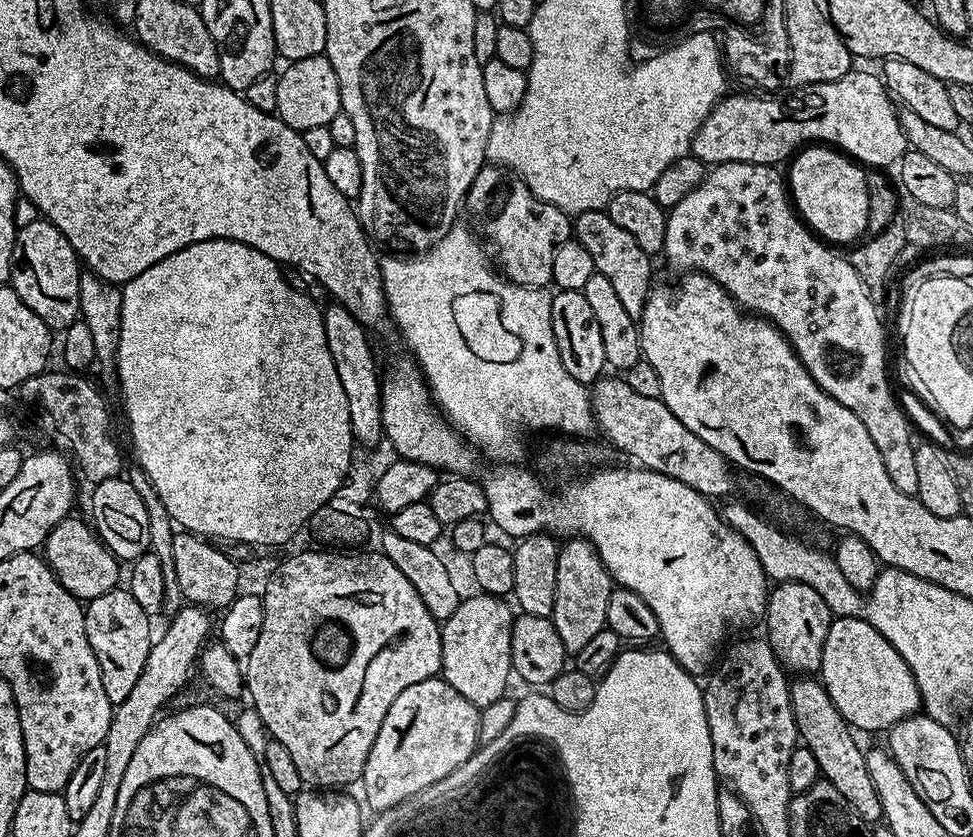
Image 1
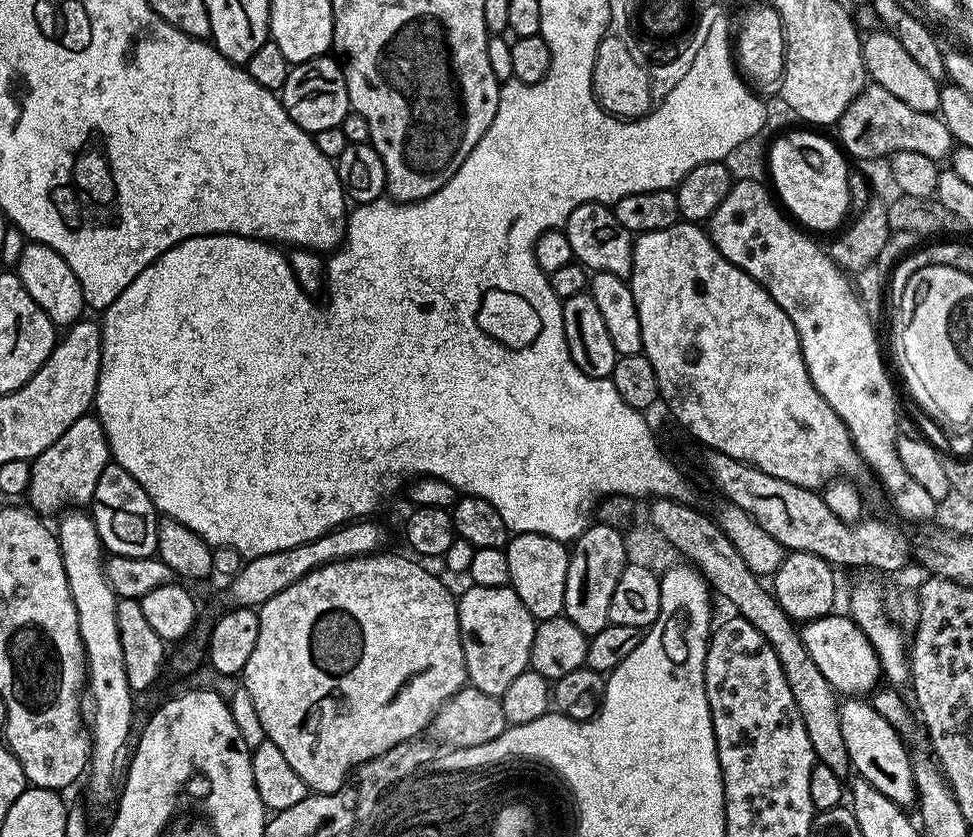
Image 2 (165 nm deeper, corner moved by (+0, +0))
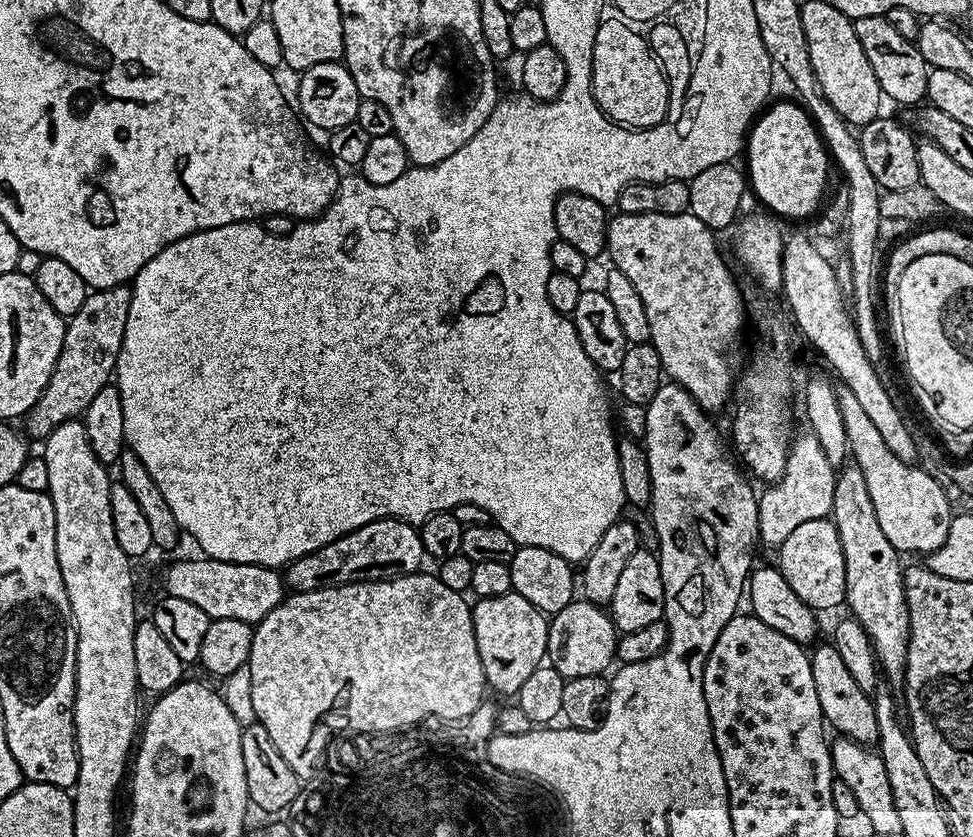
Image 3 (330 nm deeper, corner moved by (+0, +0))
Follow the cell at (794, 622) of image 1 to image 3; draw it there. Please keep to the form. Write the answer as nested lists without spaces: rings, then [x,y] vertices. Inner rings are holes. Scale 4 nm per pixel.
[[[825,518],[816,521],[804,522],[791,531],[790,536],[779,544],[780,561],[778,567],[786,582],[790,582],[790,590],[802,598],[813,610],[820,608],[836,608],[845,603],[846,594],[846,558],[842,558],[842,542],[838,538],[838,530],[833,526],[831,519]]]

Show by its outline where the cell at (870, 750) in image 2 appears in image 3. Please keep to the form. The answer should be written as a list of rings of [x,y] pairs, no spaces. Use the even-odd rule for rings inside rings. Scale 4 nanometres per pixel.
[[[830,642],[817,643],[811,649],[814,690],[818,690],[818,702],[822,702],[822,714],[829,725],[832,724],[841,736],[849,736],[860,744],[875,745],[878,741],[878,718],[873,697],[854,682],[850,670],[842,663],[838,650]]]

